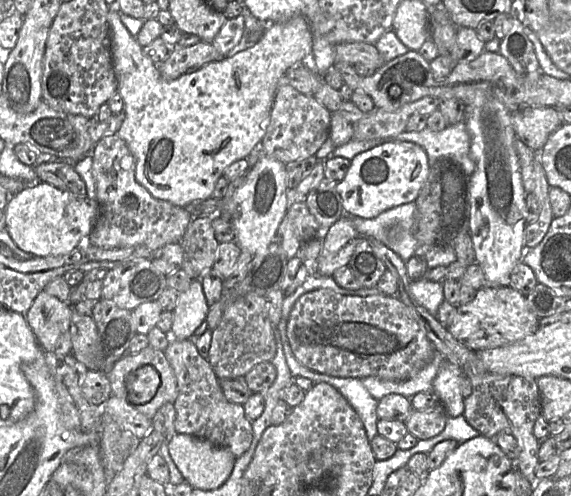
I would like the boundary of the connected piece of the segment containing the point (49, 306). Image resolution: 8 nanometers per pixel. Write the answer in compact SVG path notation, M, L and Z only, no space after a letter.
M44 289L25 316L45 353L54 353L62 359L72 352L71 304L68 301L61 301Z

